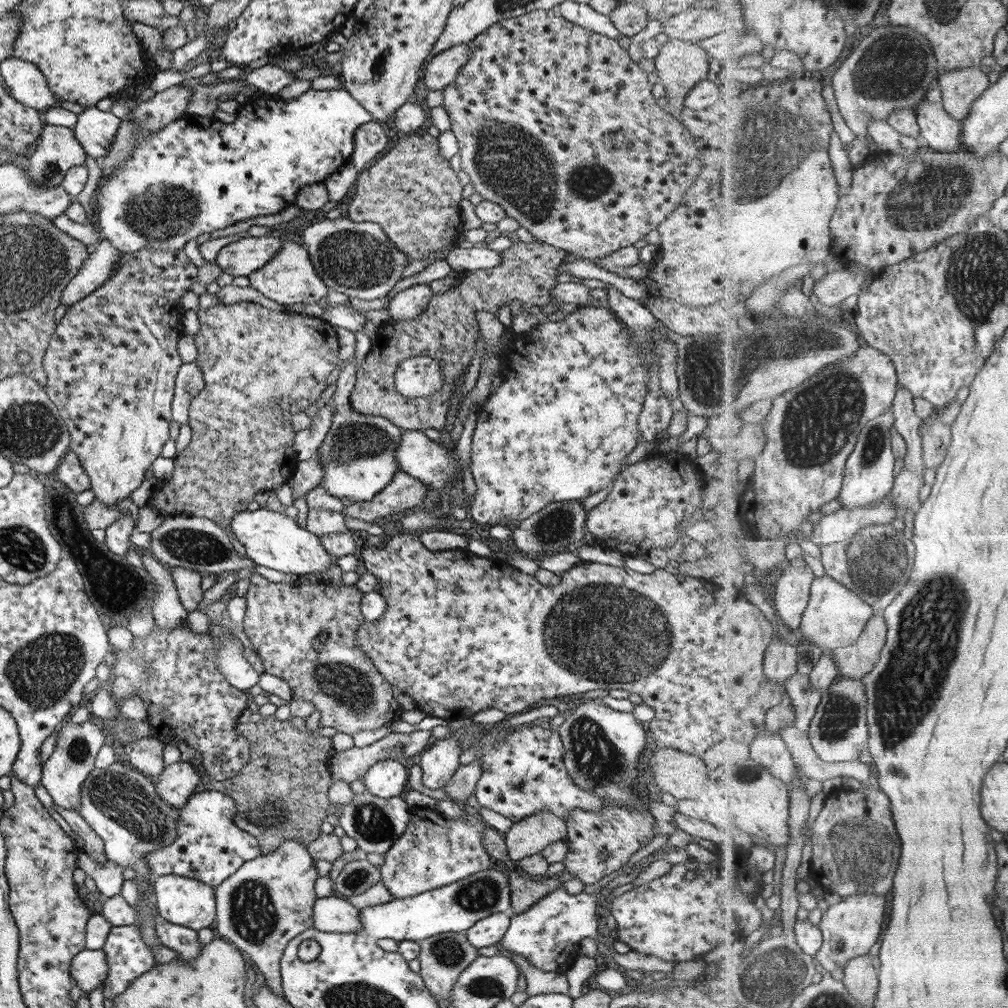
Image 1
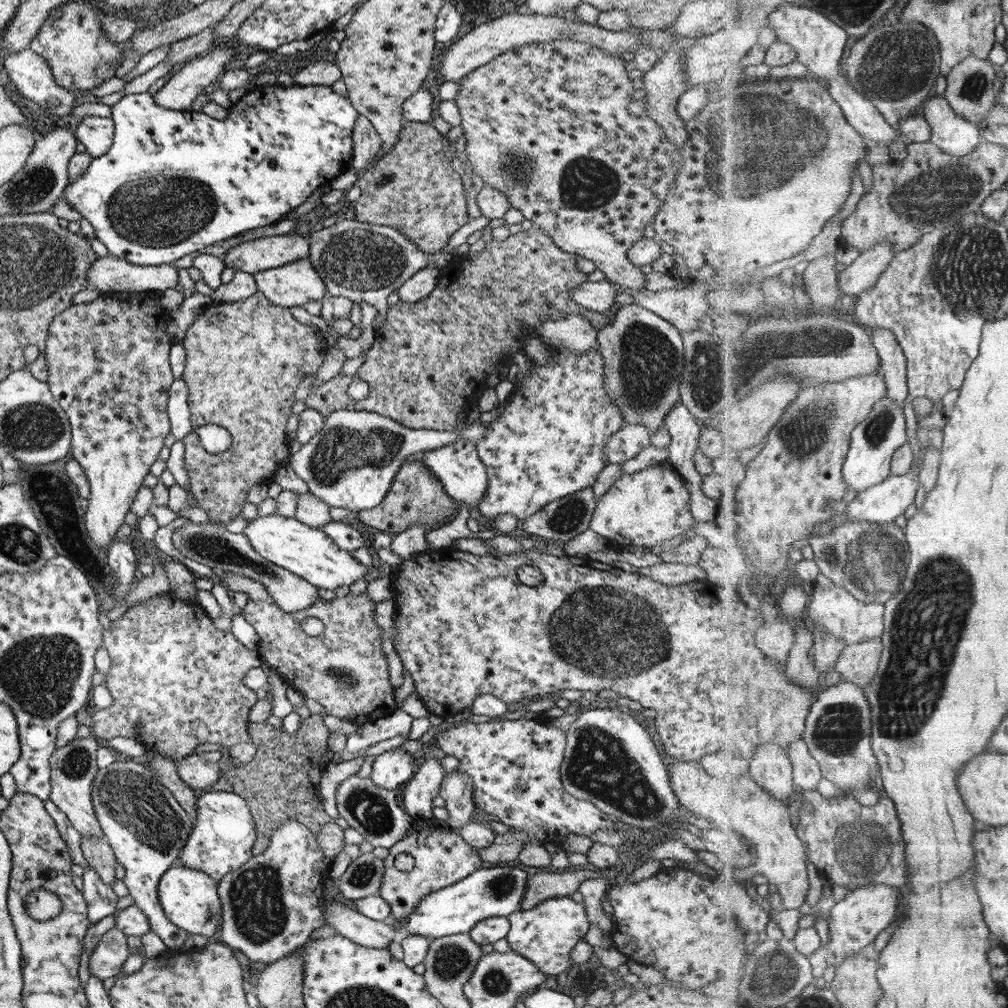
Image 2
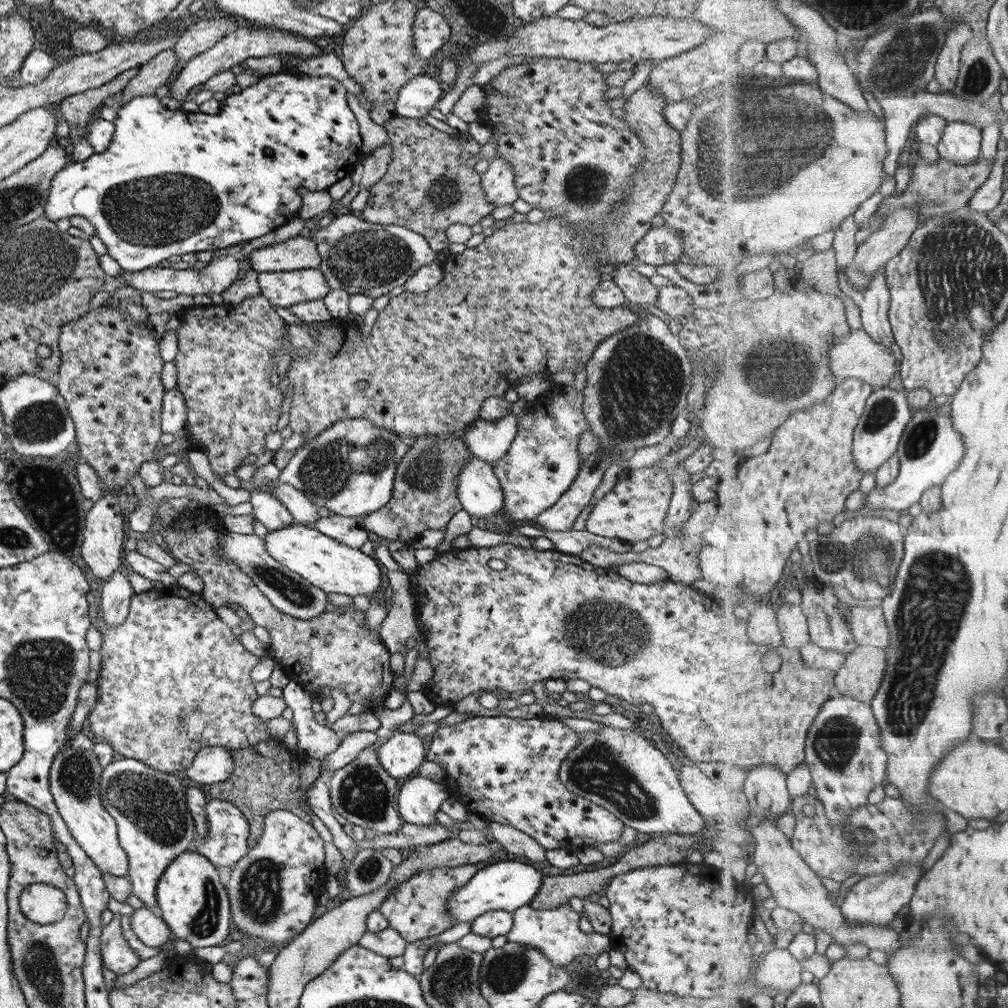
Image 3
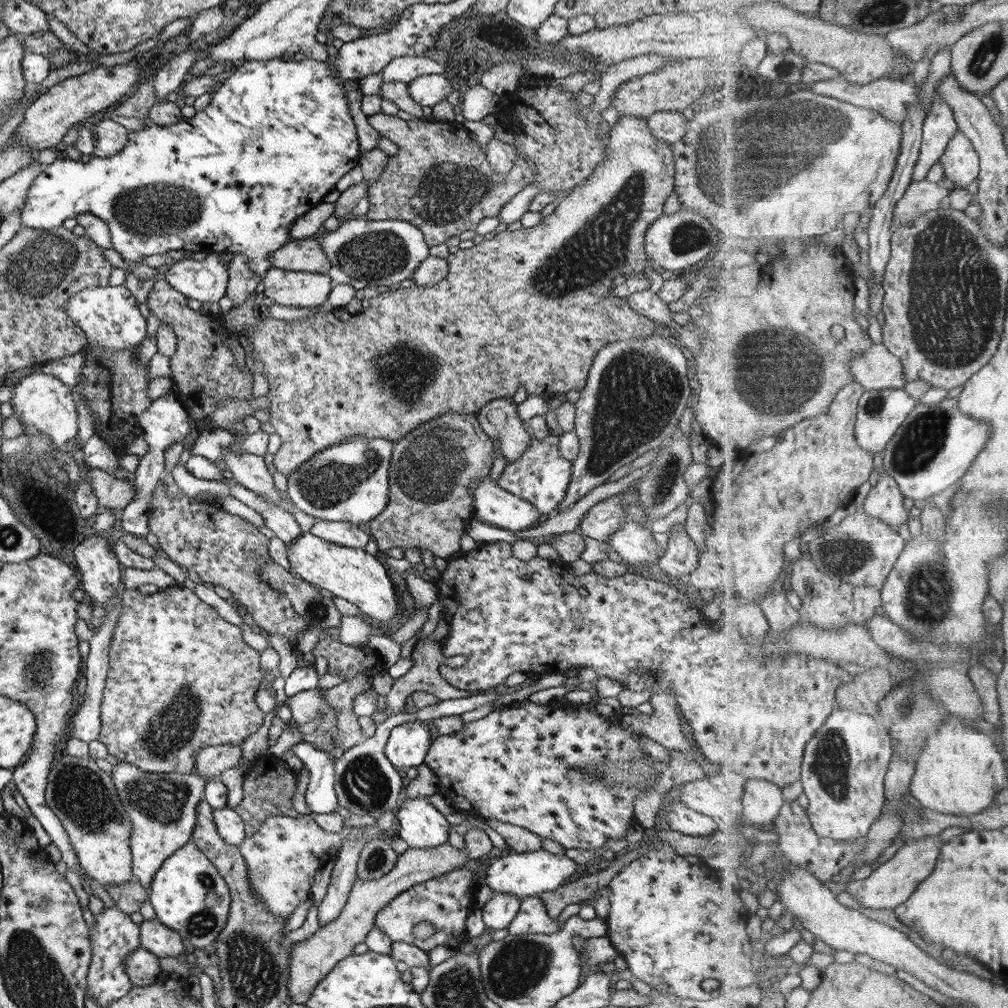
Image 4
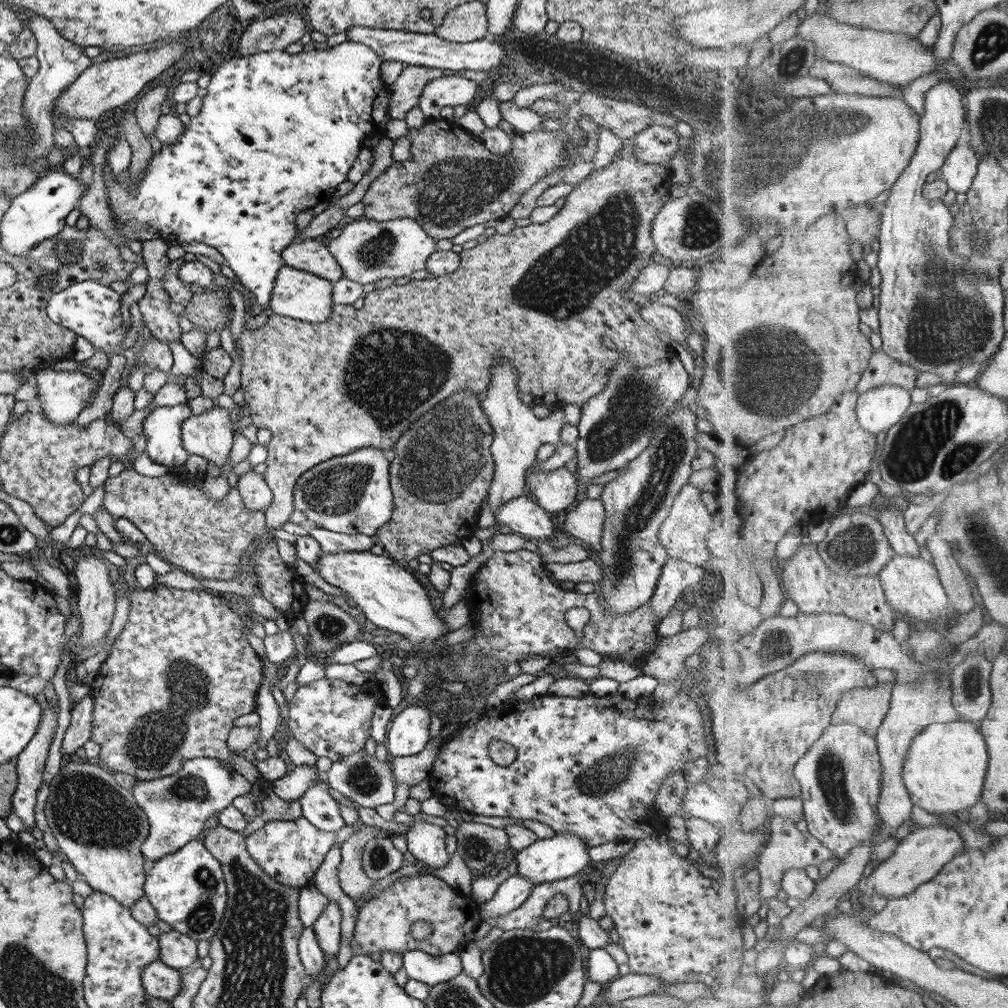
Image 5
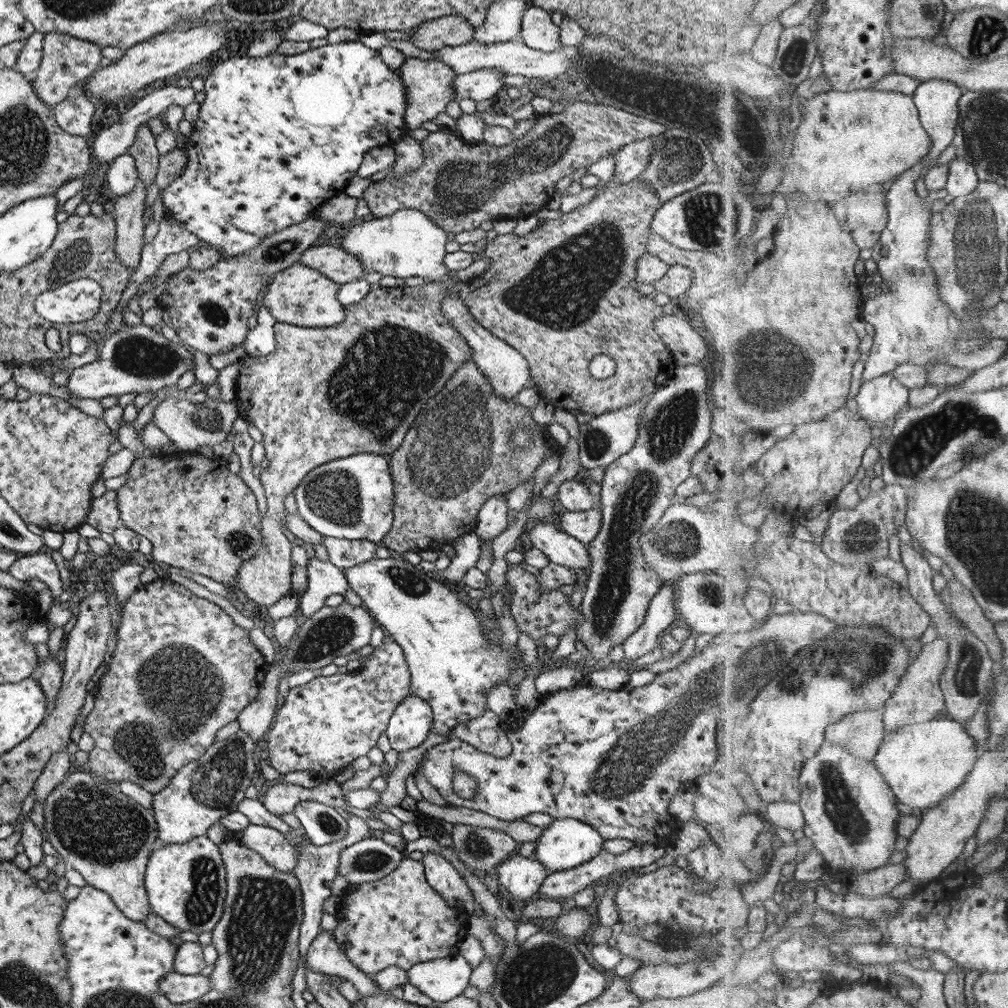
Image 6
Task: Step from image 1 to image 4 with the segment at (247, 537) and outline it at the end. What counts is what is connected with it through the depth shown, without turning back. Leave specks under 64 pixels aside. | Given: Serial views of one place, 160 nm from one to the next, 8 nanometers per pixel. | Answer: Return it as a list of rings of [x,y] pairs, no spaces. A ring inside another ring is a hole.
[[[304,532],[286,545],[286,551],[291,571],[305,583],[313,585],[317,590],[327,590],[333,597],[351,602],[362,616],[369,617],[376,625],[400,619],[401,604],[397,601],[394,586],[375,556],[366,554],[363,549],[327,543],[310,532]]]

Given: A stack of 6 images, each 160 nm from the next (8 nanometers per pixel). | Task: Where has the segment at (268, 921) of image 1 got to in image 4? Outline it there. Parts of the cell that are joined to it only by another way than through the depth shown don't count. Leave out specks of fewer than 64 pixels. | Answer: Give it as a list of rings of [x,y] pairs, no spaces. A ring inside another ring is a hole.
[[[273,815],[255,830],[251,836],[246,836],[238,846],[240,855],[246,864],[247,878],[250,888],[254,890],[254,894],[260,898],[260,902],[266,906],[268,912],[278,918],[287,918],[296,910],[300,904],[310,896],[310,888],[315,873],[320,867],[329,860],[329,848],[341,849],[341,845],[346,841],[366,840],[371,841],[377,839],[377,836],[385,833],[385,830],[377,829],[377,827],[367,827],[366,830],[360,830],[355,826],[344,827],[342,824],[337,830],[331,833],[324,832],[314,821],[310,815],[296,815],[293,817]]]

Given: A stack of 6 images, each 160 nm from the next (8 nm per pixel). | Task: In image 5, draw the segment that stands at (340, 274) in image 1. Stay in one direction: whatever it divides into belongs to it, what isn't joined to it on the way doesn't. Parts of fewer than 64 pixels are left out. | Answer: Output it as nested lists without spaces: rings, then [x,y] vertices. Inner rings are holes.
[[[359,218],[343,226],[341,233],[326,244],[342,275],[359,284],[374,283],[381,278],[403,278],[421,270],[425,261],[435,252],[436,241],[411,218],[374,221]]]

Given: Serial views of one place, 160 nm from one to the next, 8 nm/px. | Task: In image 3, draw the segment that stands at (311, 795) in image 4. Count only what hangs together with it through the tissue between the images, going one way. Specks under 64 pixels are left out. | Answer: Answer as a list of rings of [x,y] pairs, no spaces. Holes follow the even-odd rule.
[[[355,731],[341,735],[338,747],[331,754],[326,754],[320,761],[324,770],[335,772],[351,762],[370,743],[375,742],[374,731]]]

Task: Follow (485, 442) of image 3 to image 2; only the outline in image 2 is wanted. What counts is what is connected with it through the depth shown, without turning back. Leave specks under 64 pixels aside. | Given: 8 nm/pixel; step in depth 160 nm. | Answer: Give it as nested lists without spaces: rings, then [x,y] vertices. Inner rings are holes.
[[[333,411],[324,417],[319,432],[287,458],[291,470],[307,485],[307,490],[333,508],[359,512],[377,506],[389,490],[397,469],[406,459],[451,444],[457,439],[470,440],[474,446],[484,428],[477,421],[460,433],[438,430],[413,430],[386,416],[367,411]]]

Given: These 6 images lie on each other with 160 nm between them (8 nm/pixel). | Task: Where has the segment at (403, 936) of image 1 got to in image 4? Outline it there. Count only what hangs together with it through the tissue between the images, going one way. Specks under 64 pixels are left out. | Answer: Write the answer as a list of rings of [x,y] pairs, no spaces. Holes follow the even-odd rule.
[[[540,848],[533,852],[511,853],[489,864],[482,879],[494,894],[511,894],[519,900],[555,890],[575,870],[576,862],[565,854],[551,854]]]

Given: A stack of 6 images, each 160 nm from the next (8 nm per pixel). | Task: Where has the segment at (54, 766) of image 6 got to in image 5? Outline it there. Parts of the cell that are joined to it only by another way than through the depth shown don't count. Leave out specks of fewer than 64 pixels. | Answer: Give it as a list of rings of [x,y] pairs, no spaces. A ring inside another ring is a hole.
[[[87,693],[70,710],[69,724],[60,745],[61,754],[65,754],[61,757],[63,761],[73,759],[75,750],[90,740],[93,703],[92,696]]]

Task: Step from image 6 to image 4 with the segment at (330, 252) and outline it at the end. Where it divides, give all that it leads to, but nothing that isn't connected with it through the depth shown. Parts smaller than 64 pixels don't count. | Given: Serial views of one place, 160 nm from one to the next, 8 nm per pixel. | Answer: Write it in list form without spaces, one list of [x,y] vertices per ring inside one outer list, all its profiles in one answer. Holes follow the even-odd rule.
[[[310,238],[287,240],[267,258],[271,267],[293,272],[325,274],[330,267],[320,244]]]

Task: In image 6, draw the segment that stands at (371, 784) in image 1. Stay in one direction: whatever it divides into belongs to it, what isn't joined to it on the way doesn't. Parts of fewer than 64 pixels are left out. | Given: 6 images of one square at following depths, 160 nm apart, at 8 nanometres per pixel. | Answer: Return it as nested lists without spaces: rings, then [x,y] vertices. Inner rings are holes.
[[[408,695],[393,709],[385,736],[391,750],[405,752],[419,746],[432,728],[431,707],[414,695]]]

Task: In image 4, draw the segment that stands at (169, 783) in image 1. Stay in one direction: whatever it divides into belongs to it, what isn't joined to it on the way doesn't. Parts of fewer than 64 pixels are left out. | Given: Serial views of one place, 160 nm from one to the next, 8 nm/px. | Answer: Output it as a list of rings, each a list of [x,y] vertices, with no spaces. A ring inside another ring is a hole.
[[[239,744],[206,746],[196,754],[193,771],[204,776],[204,780],[216,780],[223,770],[236,766],[240,758]]]

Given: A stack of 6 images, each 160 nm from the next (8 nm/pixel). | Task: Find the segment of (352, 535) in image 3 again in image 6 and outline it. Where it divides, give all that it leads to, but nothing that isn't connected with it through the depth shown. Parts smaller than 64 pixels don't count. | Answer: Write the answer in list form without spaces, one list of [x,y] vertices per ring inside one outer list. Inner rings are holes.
[[[324,536],[322,545],[327,551],[328,562],[341,570],[376,558],[376,546],[369,540],[339,540]]]

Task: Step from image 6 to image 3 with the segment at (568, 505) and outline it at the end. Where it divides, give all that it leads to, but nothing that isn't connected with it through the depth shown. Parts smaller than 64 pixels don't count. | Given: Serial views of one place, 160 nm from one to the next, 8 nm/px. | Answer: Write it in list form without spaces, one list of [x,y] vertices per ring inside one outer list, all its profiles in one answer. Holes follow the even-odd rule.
[[[550,386],[532,401],[528,412],[516,418],[515,438],[507,452],[492,464],[503,495],[502,512],[514,520],[529,520],[557,502],[577,476],[582,459],[577,452],[579,435],[588,431],[582,409],[582,390],[570,386]]]

